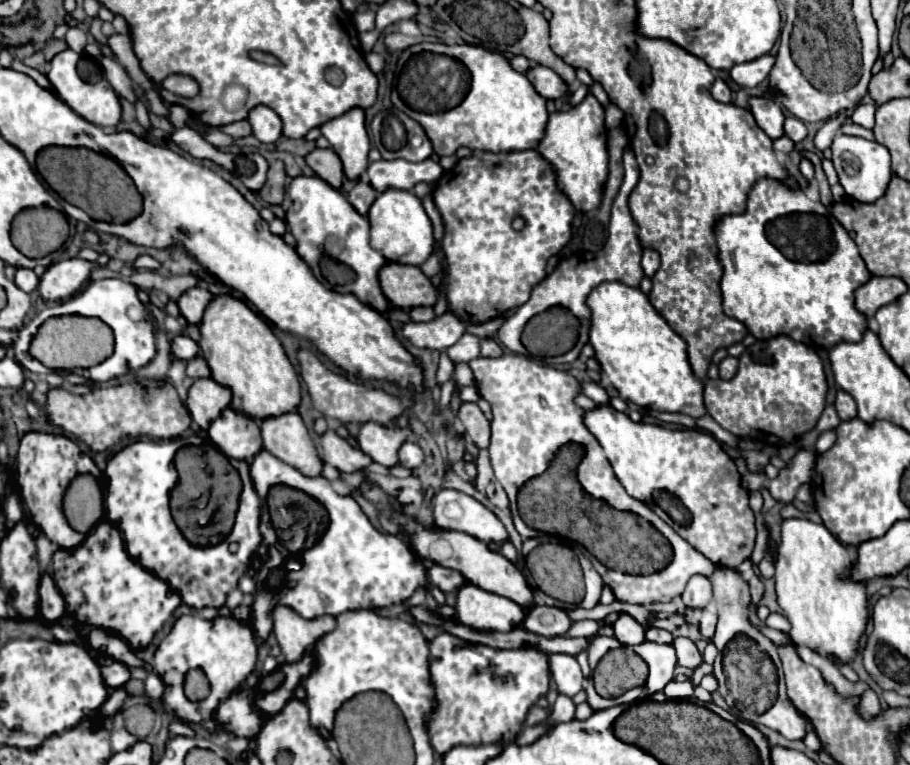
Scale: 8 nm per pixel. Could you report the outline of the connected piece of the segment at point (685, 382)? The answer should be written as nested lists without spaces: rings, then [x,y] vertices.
[[[600,283],[588,295],[588,307],[592,309],[592,327],[590,327],[590,343],[596,351],[596,361],[602,371],[608,375],[610,383],[618,389],[620,397],[632,401],[640,407],[650,407],[662,413],[684,413],[694,419],[706,415],[704,407],[704,381],[698,379],[690,367],[686,341],[672,331],[672,327],[664,321],[664,317],[652,307],[648,297],[634,287],[624,283]]]

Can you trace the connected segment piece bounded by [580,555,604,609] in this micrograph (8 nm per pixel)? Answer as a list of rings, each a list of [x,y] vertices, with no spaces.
[[[580,555],[580,563],[582,563],[582,569],[584,569],[584,579],[586,579],[586,597],[582,599],[580,607],[592,609],[600,601],[600,593],[602,593],[604,583],[602,583],[602,577],[594,571],[592,563],[584,555]]]

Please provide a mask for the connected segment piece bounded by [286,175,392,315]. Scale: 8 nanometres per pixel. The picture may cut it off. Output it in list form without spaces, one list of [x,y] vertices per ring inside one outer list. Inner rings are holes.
[[[296,177],[290,183],[290,199],[292,205],[286,211],[287,228],[296,239],[298,255],[310,265],[314,275],[318,273],[318,257],[330,257],[354,271],[354,281],[346,285],[334,287],[340,293],[356,295],[364,305],[376,309],[378,313],[388,313],[392,303],[382,293],[378,273],[388,263],[382,253],[370,247],[370,223],[368,217],[358,215],[354,207],[350,207],[348,199],[326,181],[318,177]]]

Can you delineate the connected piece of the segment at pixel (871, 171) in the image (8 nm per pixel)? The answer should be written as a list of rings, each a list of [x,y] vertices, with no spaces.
[[[836,135],[832,141],[832,153],[834,153],[832,163],[840,177],[840,185],[844,187],[848,197],[860,203],[874,203],[886,193],[888,183],[892,179],[892,169],[890,169],[890,153],[884,145],[860,137]]]

